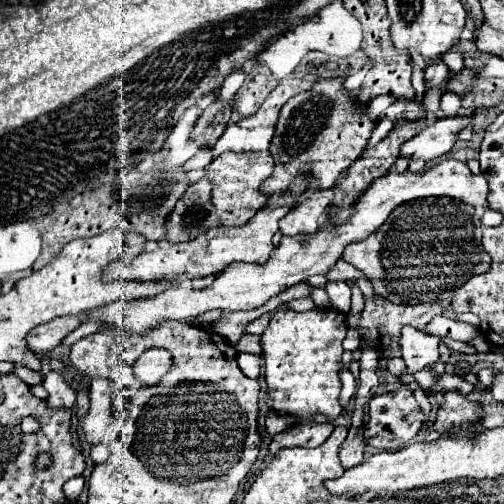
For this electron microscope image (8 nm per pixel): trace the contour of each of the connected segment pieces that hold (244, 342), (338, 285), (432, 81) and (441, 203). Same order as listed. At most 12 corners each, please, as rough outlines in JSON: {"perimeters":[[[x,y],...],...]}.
{"perimeters":[[[244,335],[234,347],[238,353],[262,353],[258,335]],[[328,281],[334,309],[350,311],[350,287],[344,281]],[[432,63],[424,71],[426,87],[438,87],[450,77],[444,63]],[[396,207],[344,249],[382,297],[410,305],[490,269],[476,207]]]}

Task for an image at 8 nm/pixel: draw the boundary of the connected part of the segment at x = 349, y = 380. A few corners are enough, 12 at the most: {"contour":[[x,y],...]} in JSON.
{"contour":[[348,369],[342,371],[342,407],[348,407],[356,381]]}

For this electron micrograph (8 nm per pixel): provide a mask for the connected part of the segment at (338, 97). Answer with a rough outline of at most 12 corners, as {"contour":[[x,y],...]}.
{"contour":[[322,79],[282,107],[266,195],[298,173],[332,187],[364,151],[376,119]]}

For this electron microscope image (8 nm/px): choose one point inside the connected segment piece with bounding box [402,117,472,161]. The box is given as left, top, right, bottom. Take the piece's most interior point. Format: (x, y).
(437, 139)

